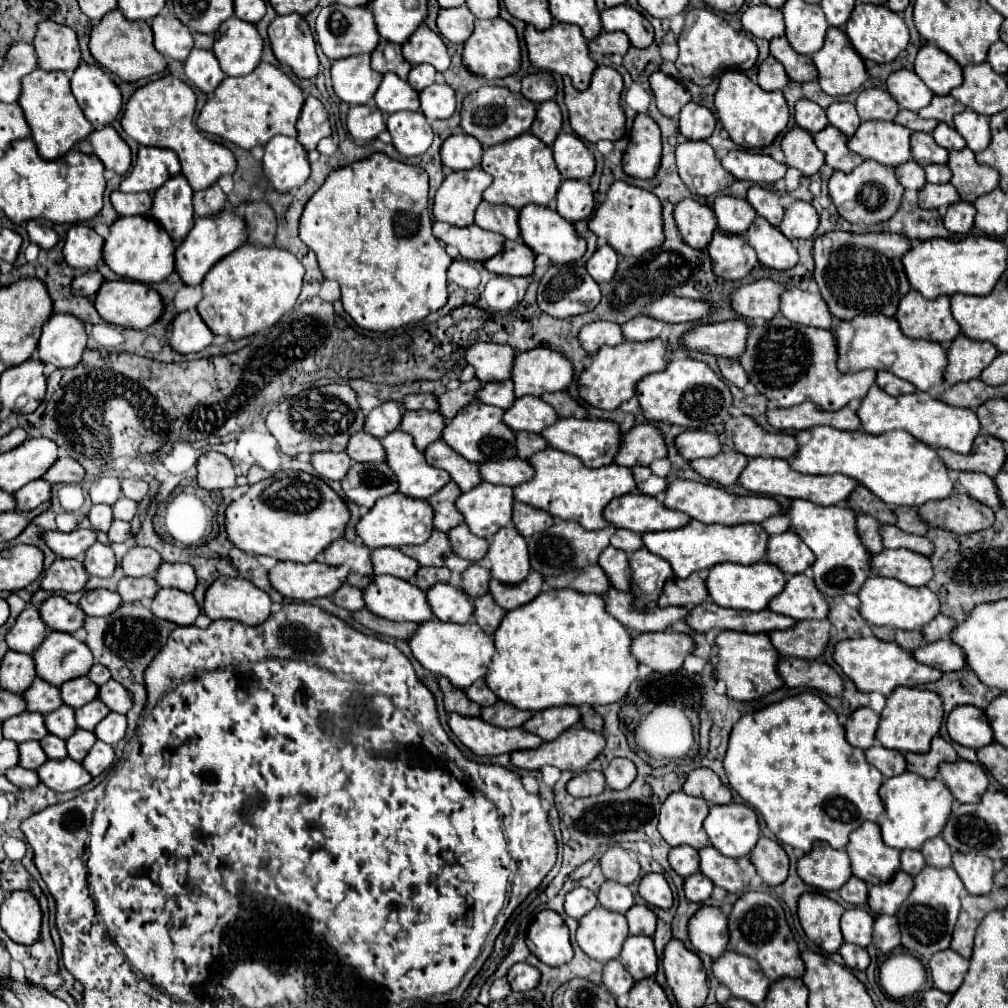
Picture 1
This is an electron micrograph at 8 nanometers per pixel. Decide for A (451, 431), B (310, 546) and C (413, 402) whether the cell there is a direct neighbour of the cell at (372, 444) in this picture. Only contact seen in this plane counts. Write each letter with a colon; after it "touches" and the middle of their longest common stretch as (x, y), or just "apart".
A: apart
B: apart
C: apart

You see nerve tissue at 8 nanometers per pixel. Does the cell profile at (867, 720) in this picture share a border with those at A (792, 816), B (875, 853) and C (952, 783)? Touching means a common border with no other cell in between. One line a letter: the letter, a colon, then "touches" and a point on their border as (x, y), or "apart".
A: touches (850, 743)
B: apart
C: apart

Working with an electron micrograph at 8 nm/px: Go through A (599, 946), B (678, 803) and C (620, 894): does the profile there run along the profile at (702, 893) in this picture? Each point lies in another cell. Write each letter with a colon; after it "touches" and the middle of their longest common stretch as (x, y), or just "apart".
A: apart
B: apart
C: apart

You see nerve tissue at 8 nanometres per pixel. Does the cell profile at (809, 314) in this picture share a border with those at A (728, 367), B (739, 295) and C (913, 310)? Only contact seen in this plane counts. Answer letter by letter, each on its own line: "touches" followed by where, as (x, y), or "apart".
A: apart
B: touches (779, 299)
C: apart

